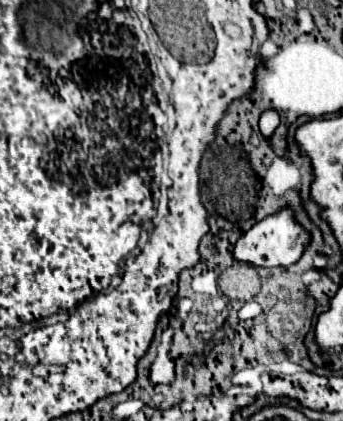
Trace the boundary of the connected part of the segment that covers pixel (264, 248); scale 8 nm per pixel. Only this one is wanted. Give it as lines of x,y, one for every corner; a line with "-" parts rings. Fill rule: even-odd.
281,210
273,216
267,216
265,220
257,222
251,230
247,230
237,240
235,250
233,250
233,258
237,262
249,262
251,266
259,266
259,268
291,266
301,258
307,242
309,242
309,234
295,222
293,212
291,210

